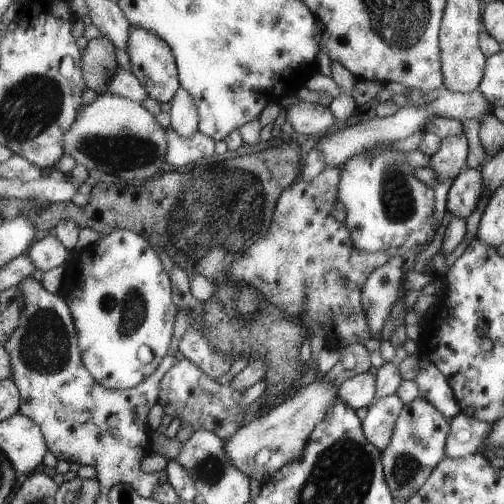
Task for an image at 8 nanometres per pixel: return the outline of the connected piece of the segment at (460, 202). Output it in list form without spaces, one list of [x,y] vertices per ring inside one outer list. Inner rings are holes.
[[[465,167],[452,180],[446,194],[446,210],[453,217],[465,219],[475,210],[482,195],[482,175],[477,169]]]

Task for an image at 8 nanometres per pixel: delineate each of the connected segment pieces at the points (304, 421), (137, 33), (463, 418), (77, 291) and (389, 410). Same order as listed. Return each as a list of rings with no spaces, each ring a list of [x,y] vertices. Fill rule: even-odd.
[[[320,374],[316,375],[311,383],[299,388],[298,391],[295,391],[282,403],[279,403],[277,407],[273,407],[263,415],[251,419],[244,425],[241,424],[233,435],[222,440],[225,456],[236,469],[239,469],[239,472],[263,484],[283,464],[297,459],[302,454],[310,432],[314,430],[315,424],[322,418],[325,418],[326,412],[334,404],[338,394],[338,387]],[[261,448],[267,448],[270,456],[265,464],[258,465],[255,463],[253,456]]]
[[[131,27],[128,50],[130,71],[145,89],[146,96],[158,103],[169,102],[174,98],[175,91],[181,86],[178,83],[178,71],[174,53],[170,46],[154,32],[141,27]]]
[[[462,410],[449,420],[450,430],[446,438],[445,456],[463,458],[476,452],[488,435],[490,424],[463,414]]]
[[[115,229],[101,236],[95,243],[80,252],[79,260],[73,260],[66,268],[64,296],[70,304],[82,357],[86,367],[108,389],[130,389],[151,375],[166,355],[174,328],[174,301],[169,294],[169,278],[163,270],[154,248],[139,233],[129,229]]]
[[[396,393],[372,401],[362,420],[366,439],[381,452],[390,441],[395,419],[402,407],[401,399]]]

